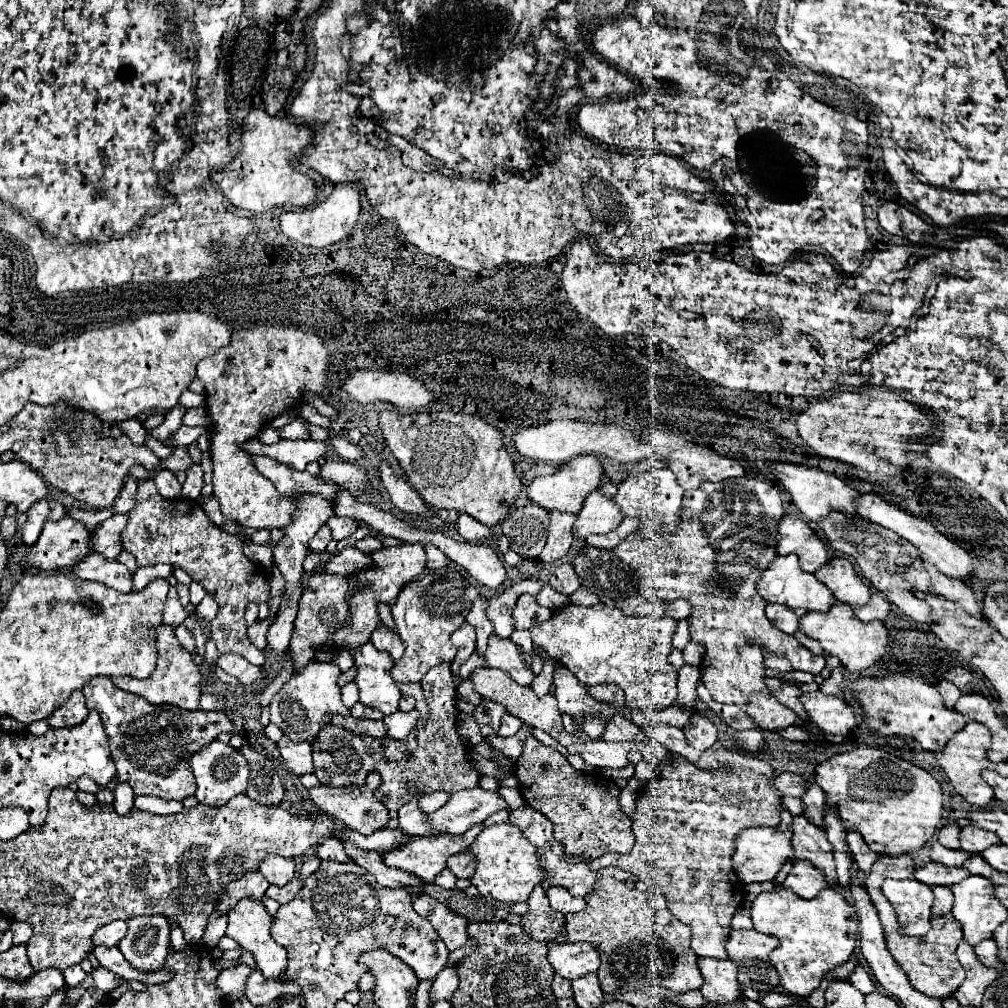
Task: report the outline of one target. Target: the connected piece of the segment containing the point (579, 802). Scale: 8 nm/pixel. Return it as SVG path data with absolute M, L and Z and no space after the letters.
M535 737L525 741L523 755L515 761L515 777L519 781L519 791L525 797L525 803L545 817L551 819L555 825L555 839L563 845L565 857L571 861L589 861L601 857L605 853L627 853L633 849L635 837L631 831L631 819L619 807L619 793L621 789L611 781L597 777L593 773L581 773L569 765L569 761L553 747L539 743Z

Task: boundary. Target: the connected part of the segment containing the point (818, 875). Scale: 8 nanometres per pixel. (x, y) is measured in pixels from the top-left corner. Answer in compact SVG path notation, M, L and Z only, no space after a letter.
M797 859L797 861L793 861L793 869L789 871L787 879L783 881L783 887L793 889L793 893L803 899L813 899L821 889L825 889L829 885L821 871L817 871L811 863Z

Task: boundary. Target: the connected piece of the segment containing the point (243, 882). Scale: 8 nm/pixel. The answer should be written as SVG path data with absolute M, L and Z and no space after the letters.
M247 871L247 875L243 875L237 881L231 881L227 885L227 895L223 897L223 901L219 903L219 907L215 911L227 913L243 897L251 897L251 899L259 901L265 895L267 887L269 887L269 883L267 883L267 879L263 879L263 875L259 875L259 871Z

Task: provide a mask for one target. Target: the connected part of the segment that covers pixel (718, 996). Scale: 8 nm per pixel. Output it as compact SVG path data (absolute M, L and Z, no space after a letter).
M697 957L697 967L703 975L703 985L699 991L707 1001L713 1003L733 1003L739 999L739 983L737 983L737 967L731 959L709 959Z

